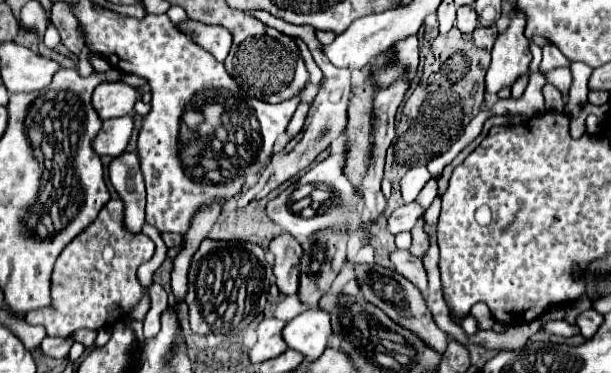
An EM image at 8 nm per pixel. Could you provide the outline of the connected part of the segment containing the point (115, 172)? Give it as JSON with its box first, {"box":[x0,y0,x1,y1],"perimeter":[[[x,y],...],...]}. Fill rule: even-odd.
{"box":[109,151,145,233],"perimeter":[[[125,151],[109,165],[109,177],[125,203],[125,227],[139,233],[145,223],[145,183],[135,153]]]}

